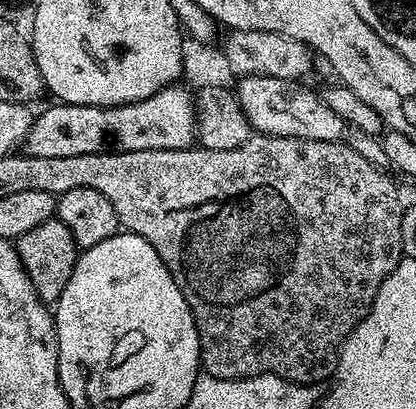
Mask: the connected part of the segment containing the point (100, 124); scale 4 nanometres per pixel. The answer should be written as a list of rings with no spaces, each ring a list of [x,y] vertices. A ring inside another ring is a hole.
[[[182,84],[166,86],[160,92],[139,102],[123,106],[68,106],[53,104],[35,117],[24,143],[25,153],[32,156],[84,156],[111,152],[140,152],[141,150],[185,150],[196,142],[196,98]]]

